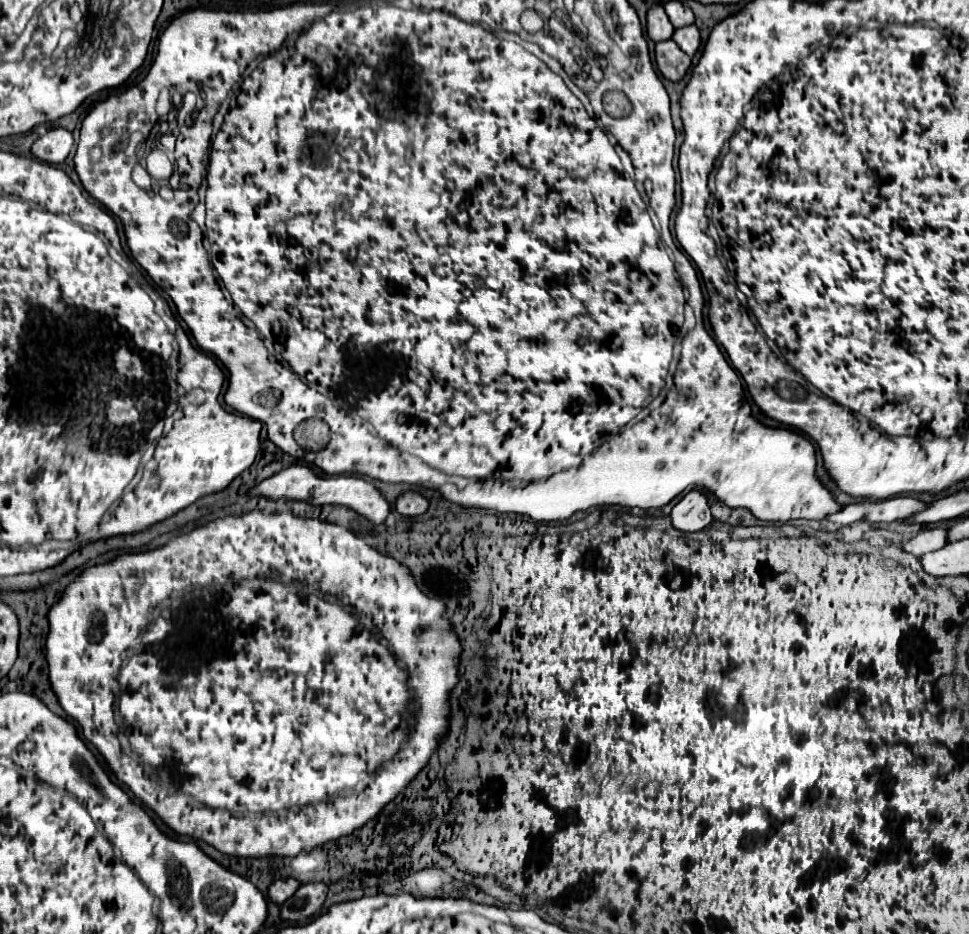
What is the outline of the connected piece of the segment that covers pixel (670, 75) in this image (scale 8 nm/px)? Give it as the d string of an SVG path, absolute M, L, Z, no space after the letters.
M664 40L656 44L656 66L664 78L678 82L690 68L690 56L686 56L674 40Z

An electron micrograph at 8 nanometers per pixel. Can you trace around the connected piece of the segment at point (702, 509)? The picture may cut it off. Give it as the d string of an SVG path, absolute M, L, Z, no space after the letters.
M690 490L670 512L672 526L682 532L698 532L706 528L714 518L710 514L710 506L706 496L698 490Z

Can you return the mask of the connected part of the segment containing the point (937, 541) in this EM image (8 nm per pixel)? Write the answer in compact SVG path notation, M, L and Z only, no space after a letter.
M922 530L916 538L902 544L902 550L914 556L922 556L926 552L940 550L942 546L946 546L946 530Z

